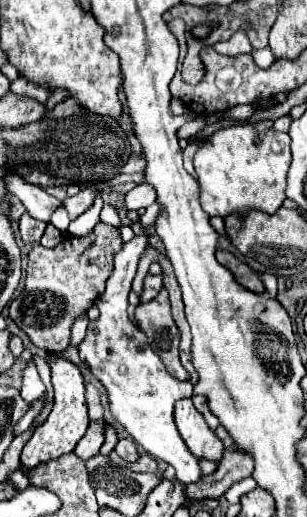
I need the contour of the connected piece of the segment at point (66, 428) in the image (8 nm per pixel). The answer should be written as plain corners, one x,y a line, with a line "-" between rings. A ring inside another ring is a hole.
50,354
48,358
50,374
52,374
52,388
54,388
54,406
48,414
46,422
34,432
30,442
24,446
20,462
24,466
36,466
40,462
48,462
54,458
60,458
62,454
68,454
76,448
76,444
84,438
90,418
88,418
88,406
86,406
86,390
84,390
84,376
80,368
70,362
68,358
60,354

